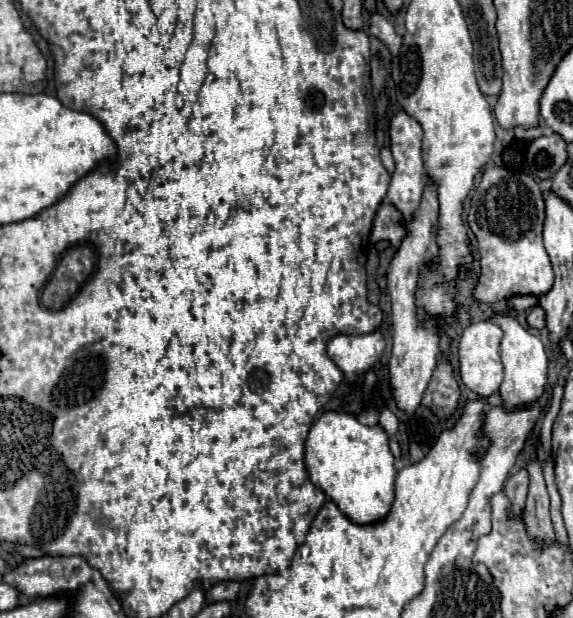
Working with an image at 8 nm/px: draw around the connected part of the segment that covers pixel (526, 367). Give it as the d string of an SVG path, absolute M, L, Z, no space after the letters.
M496 313L488 321L496 323L502 331L502 343L500 343L500 355L502 355L502 365L504 365L504 381L500 385L500 393L504 399L506 407L520 407L520 405L530 405L534 403L542 393L544 385L548 379L548 355L544 351L542 341L526 331L518 319L510 313Z

